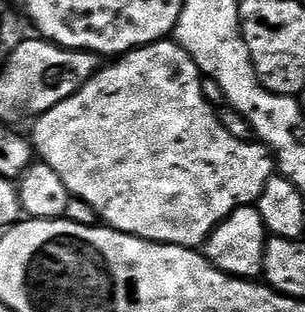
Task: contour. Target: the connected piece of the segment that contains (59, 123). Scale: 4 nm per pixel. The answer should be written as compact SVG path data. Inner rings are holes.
M161 39L158 43L148 43L146 47L136 47L133 51L126 51L124 55L114 58L110 65L102 66L96 71L80 89L67 101L59 101L51 109L47 109L41 115L36 116L31 134L31 142L34 152L39 156L40 162L51 165L59 177L63 177L63 185L67 185L70 196L74 199L87 201L91 209L95 209L98 220L106 227L112 227L114 231L122 231L128 235L134 235L140 239L146 239L152 243L166 243L167 245L179 245L180 247L200 248L207 241L211 232L222 223L227 216L235 213L240 207L252 207L256 204L267 181L271 181L275 174L275 156L268 147L257 141L244 143L239 137L231 137L227 129L221 124L221 116L209 104L205 96L205 87L201 70L195 65L195 61L186 51L169 39Z

